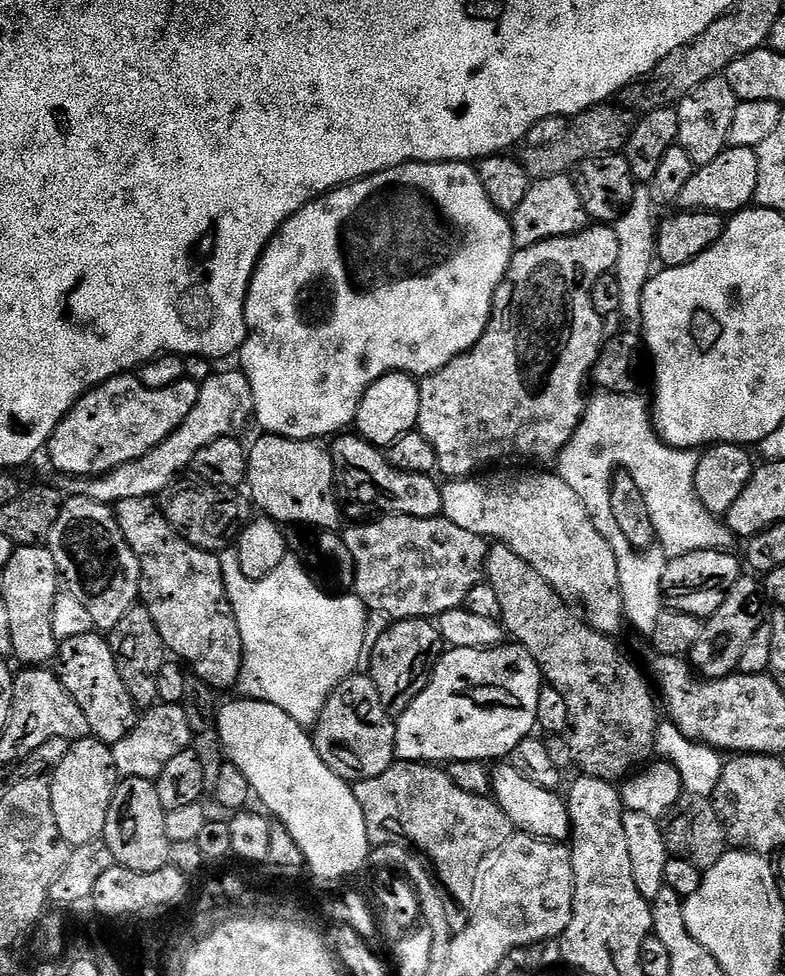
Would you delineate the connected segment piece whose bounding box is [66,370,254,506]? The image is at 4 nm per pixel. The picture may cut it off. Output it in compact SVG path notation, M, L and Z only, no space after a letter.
M243 371L220 372L213 374L204 384L200 385L198 402L190 414L150 454L130 462L126 466L118 466L112 472L107 472L105 476L94 476L91 478L72 478L67 481L68 496L85 496L91 500L97 500L99 504L115 506L126 498L153 498L159 497L161 492L166 491L181 474L187 473L192 466L194 454L214 442L218 438L233 435L243 426L247 420L253 419L252 411L252 387L244 376Z

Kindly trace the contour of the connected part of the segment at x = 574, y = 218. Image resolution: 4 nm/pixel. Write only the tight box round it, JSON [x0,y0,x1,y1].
[510,174,590,250]

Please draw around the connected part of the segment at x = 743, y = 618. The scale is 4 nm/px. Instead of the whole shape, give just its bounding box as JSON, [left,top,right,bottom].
[690,575,762,680]

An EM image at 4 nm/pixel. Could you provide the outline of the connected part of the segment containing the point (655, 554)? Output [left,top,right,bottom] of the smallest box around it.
[558,391,734,636]

